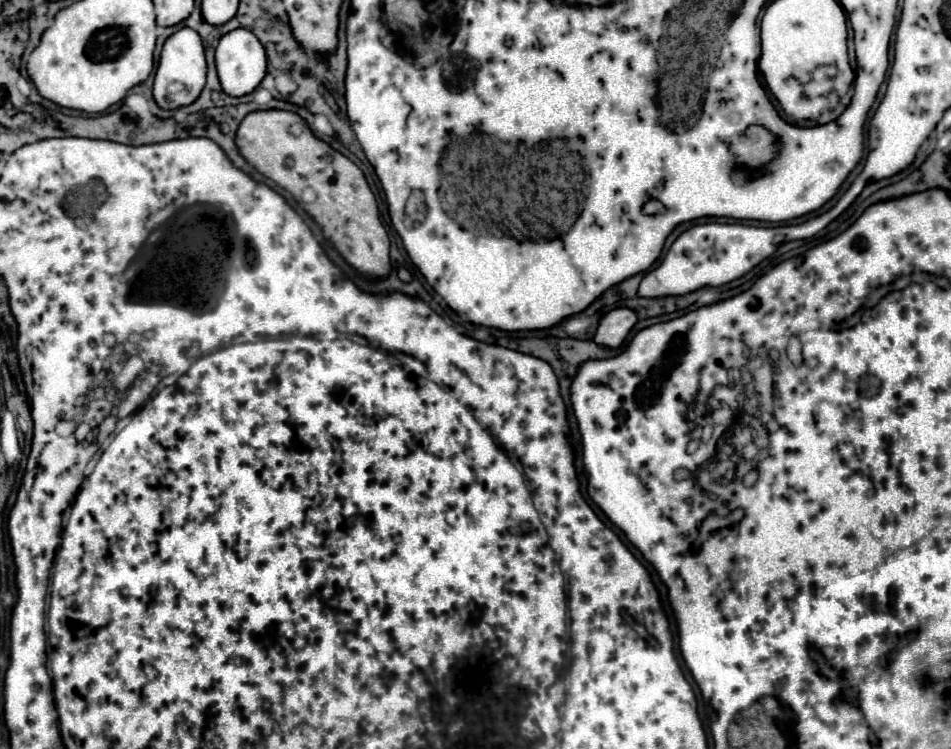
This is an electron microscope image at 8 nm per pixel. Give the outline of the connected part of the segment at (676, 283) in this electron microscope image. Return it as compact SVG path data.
M738 222L691 226L671 244L663 262L641 280L637 295L645 298L681 296L703 286L723 286L733 282L775 252L773 238L777 234L779 228L760 228Z

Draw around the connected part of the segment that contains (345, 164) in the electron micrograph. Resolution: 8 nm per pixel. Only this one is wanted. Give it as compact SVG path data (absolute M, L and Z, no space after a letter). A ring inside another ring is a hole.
M285 110L251 112L239 124L235 142L247 162L251 162L261 174L275 180L293 196L301 198L305 188L315 192L317 200L309 204L301 202L301 206L323 228L323 234L335 244L335 248L353 268L373 278L389 274L389 238L379 220L377 202L363 172L341 152L315 138L299 114ZM293 122L303 124L303 134L297 138L287 132Z

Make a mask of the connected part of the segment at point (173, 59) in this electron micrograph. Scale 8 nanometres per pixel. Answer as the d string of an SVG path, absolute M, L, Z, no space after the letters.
M187 26L177 30L163 44L159 68L155 72L155 90L153 90L155 102L161 108L179 108L195 102L205 86L205 74L207 74L207 62L199 34Z

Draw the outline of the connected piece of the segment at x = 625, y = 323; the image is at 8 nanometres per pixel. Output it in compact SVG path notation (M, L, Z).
M615 308L611 312L607 312L597 326L595 332L595 342L599 346L607 346L607 348L619 348L623 344L623 340L627 338L629 330L633 328L633 324L637 322L637 316L633 310L629 308Z

